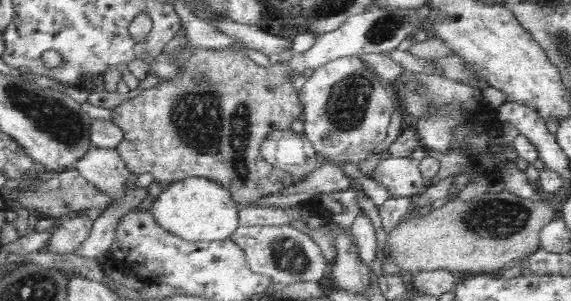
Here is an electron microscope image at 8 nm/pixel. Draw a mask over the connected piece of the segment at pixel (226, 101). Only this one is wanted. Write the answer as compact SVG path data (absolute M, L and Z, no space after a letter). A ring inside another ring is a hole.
M198 47L184 67L179 69L180 73L174 79L164 78L160 85L142 91L113 111L111 120L125 133L116 150L128 165L133 178L150 173L154 181L167 186L186 177L205 177L229 189L234 201L240 205L250 205L261 197L290 187L294 181L290 173L272 166L260 153L261 143L269 133L290 129L303 112L299 95L292 85L294 69L289 62L280 63L276 59L263 67L248 57L244 47L238 51Z

